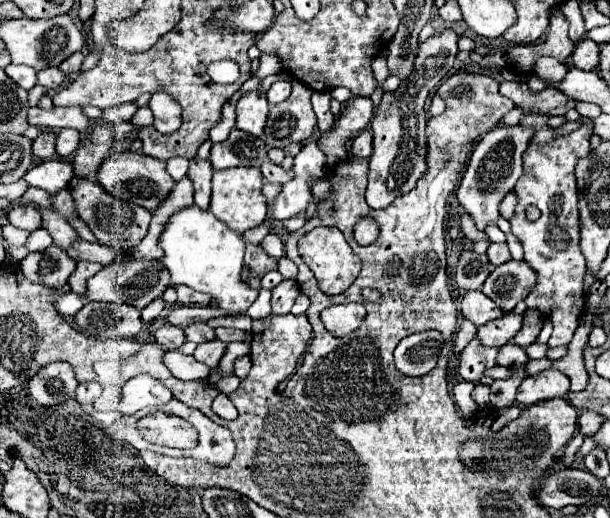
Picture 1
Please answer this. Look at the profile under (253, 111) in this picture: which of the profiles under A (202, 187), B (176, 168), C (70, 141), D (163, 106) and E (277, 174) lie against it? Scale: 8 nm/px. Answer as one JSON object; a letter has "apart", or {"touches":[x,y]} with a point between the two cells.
{"A":"apart","B":"apart","C":"apart","D":"apart","E":"apart"}

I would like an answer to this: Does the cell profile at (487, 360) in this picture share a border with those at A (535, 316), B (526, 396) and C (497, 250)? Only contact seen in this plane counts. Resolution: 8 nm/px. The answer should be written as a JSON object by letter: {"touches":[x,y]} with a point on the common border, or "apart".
{"A":"apart","B":"apart","C":"apart"}

